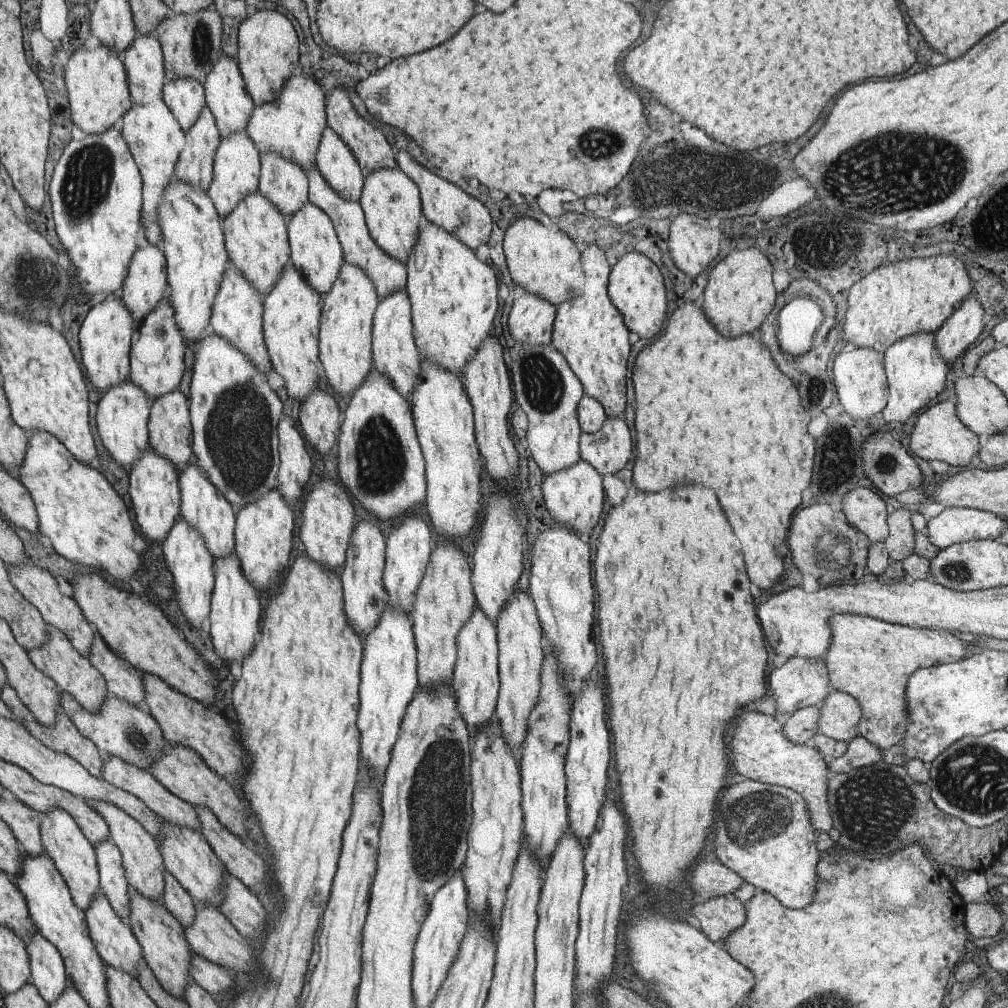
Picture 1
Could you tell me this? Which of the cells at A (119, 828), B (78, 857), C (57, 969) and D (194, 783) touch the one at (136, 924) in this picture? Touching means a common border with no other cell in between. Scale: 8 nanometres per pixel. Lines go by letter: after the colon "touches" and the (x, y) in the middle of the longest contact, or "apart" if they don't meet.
A: touches (143, 895)
B: apart
C: apart
D: apart

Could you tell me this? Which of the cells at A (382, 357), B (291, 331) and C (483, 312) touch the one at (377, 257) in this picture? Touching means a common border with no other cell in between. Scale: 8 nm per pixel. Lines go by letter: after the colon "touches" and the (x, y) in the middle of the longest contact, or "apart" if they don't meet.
A: touches (392, 292)
B: apart
C: touches (406, 277)

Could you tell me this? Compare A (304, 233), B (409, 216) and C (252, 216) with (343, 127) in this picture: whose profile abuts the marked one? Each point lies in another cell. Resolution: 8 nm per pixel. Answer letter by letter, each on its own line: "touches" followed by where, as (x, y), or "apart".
A: apart
B: touches (379, 168)
C: apart

